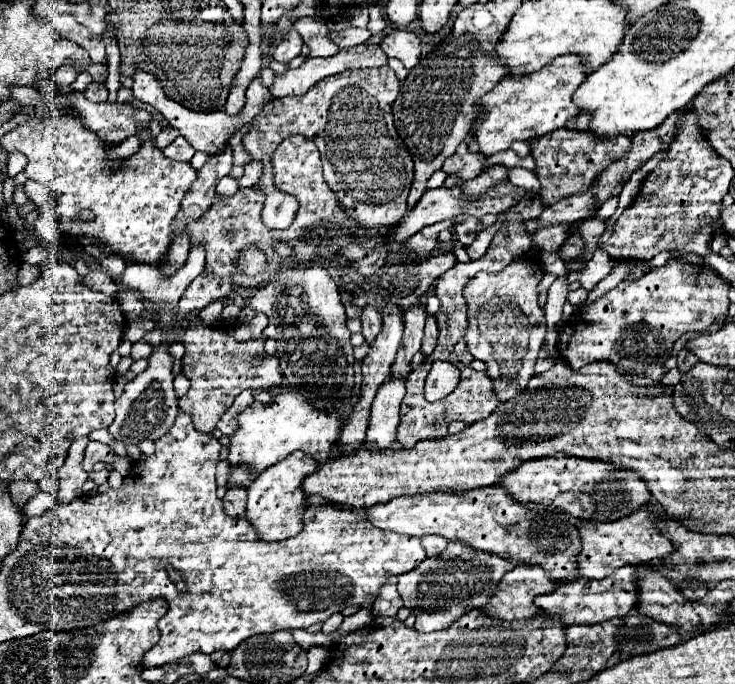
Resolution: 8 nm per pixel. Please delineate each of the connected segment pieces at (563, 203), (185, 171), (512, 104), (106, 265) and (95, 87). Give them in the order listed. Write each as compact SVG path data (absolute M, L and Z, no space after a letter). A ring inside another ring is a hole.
M591 192L573 194L569 198L559 200L553 206L547 206L537 218L539 228L569 224L569 222L577 222L577 218L585 218L585 214L589 214L589 198L593 198Z
M69 108L59 118L27 116L25 124L1 136L1 146L7 154L21 152L27 156L27 166L23 170L27 178L39 184L49 184L55 198L55 212L61 216L61 226L65 234L75 236L75 238L91 238L105 254L121 256L123 260L133 260L139 264L159 266L165 260L175 240L173 224L177 222L179 204L183 196L189 192L191 184L197 180L197 170L189 162L173 162L171 158L167 158L163 150L157 148L155 138L151 136L149 128L137 128L137 138L141 146L133 156L123 158L123 160L111 160L109 158L111 146L103 138L99 138L93 130L85 128L81 116ZM81 208L89 208L95 212L95 220L87 226L71 224L73 216Z
M573 56L555 58L551 64L531 74L505 76L475 104L479 108L479 116L471 126L471 138L475 140L479 152L483 156L491 156L511 148L515 140L533 140L563 128L569 118L577 116L577 108L573 106L571 96L583 78L585 70L581 70L581 62L577 62Z
M107 256L107 258L101 260L101 270L109 272L115 280L117 280L117 276L121 276L123 268L125 268L125 262L121 262L121 258L109 258Z
M91 82L83 94L91 102L101 102L101 100L107 100L109 90L107 90L107 86L103 82Z

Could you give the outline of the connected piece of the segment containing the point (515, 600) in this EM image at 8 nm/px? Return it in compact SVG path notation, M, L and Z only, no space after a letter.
M519 564L501 580L493 602L483 608L485 614L493 614L503 620L523 620L541 616L543 610L535 606L535 598L541 594L549 594L557 590L561 582L549 578L547 570L541 566Z

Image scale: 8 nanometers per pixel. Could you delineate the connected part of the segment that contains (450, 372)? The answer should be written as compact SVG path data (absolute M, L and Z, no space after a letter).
M433 362L425 380L425 398L429 402L445 398L455 390L459 382L459 370L449 362Z

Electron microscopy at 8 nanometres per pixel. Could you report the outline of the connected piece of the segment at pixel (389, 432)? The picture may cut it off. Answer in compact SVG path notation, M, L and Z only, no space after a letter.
M389 374L387 382L383 382L375 394L371 406L371 418L367 428L367 446L381 450L389 448L395 442L395 432L399 426L399 406L405 396L405 380Z

